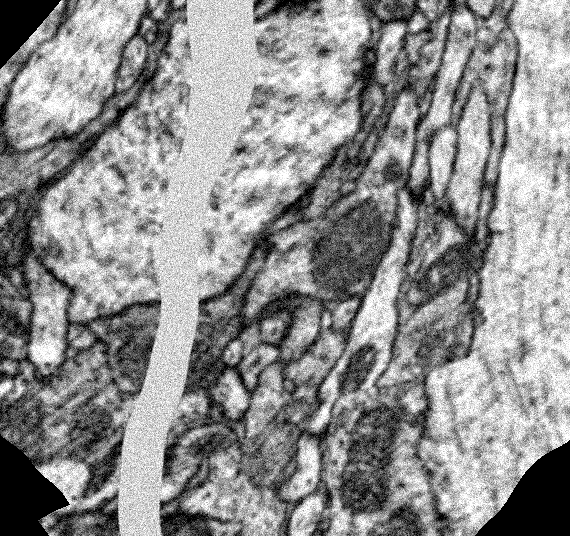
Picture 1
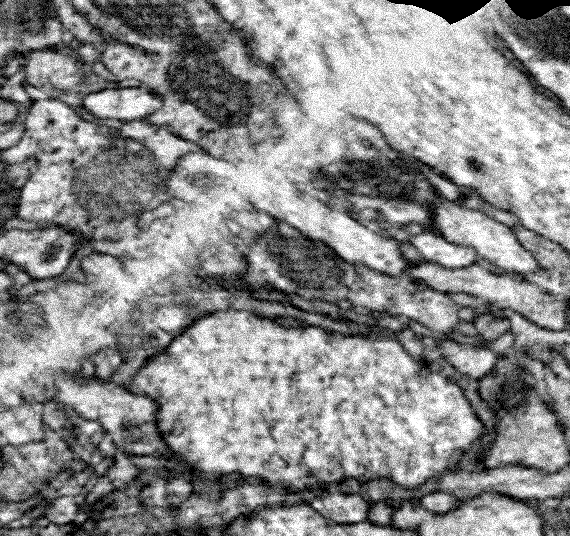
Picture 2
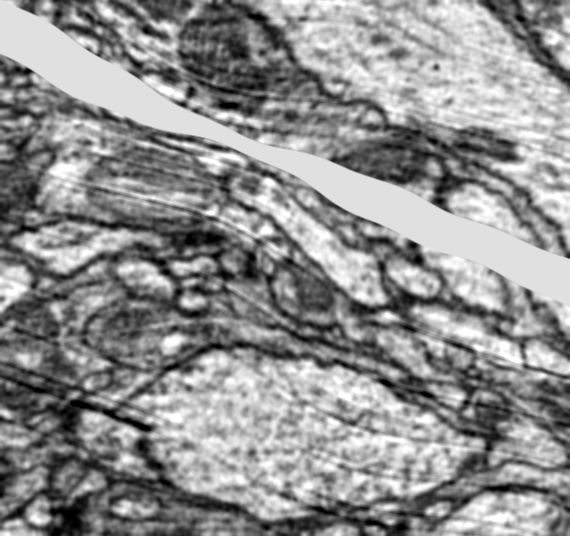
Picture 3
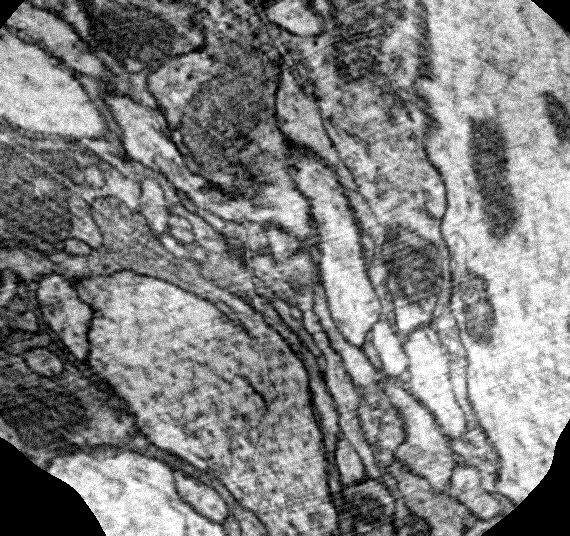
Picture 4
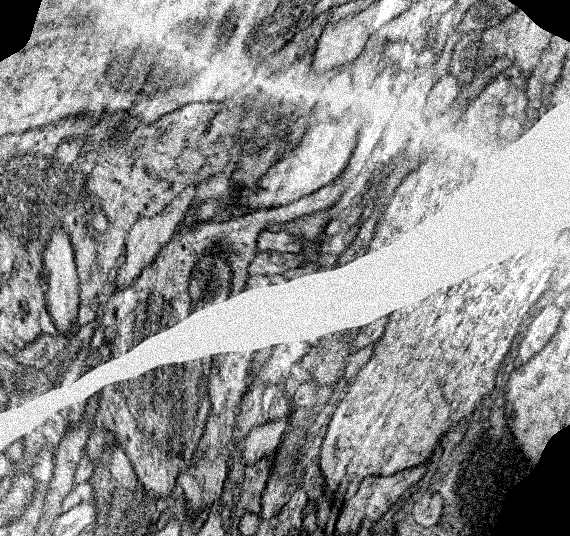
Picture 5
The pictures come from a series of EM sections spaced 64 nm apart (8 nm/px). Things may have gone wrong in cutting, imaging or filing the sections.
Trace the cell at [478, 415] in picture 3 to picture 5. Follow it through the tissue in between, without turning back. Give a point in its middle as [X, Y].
[522, 36]

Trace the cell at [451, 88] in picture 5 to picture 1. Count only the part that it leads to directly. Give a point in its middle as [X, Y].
[393, 33]

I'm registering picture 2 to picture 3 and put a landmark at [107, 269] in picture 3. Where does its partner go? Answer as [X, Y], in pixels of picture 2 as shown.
[84, 268]

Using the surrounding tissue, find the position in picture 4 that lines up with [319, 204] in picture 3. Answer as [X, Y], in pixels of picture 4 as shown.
[373, 231]

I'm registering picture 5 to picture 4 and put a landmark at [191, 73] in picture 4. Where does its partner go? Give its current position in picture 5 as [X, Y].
[145, 460]

